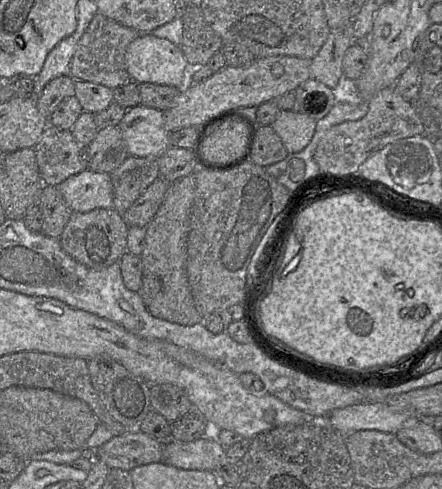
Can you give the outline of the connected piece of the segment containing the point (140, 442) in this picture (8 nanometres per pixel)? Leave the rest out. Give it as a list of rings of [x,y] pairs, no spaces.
[[[133,429],[113,436],[95,453],[110,469],[131,471],[137,466],[163,461],[163,442]]]

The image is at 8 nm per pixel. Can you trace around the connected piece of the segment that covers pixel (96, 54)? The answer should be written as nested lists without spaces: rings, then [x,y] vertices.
[[[96,13],[79,40],[70,64],[70,76],[76,81],[88,81],[115,89],[131,81],[126,69],[127,46],[139,32],[126,27],[100,13]]]

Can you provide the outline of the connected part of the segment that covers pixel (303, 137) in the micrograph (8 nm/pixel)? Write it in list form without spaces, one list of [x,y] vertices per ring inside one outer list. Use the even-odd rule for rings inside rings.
[[[279,111],[271,124],[289,154],[302,151],[312,140],[316,128],[315,120],[295,112]]]

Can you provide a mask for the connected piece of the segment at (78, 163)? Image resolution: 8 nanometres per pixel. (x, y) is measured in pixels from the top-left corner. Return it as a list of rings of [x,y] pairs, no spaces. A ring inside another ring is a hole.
[[[48,126],[34,147],[44,186],[56,187],[69,177],[86,170],[85,149],[70,130]]]

